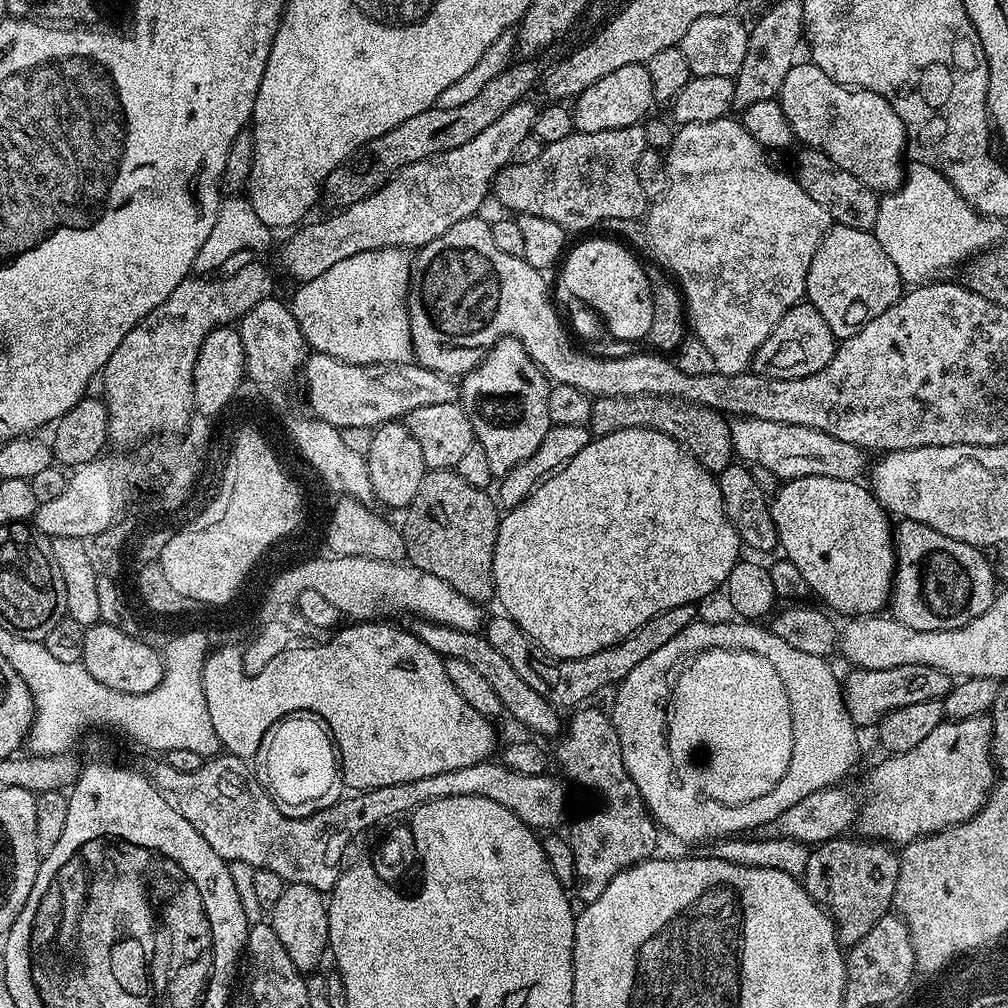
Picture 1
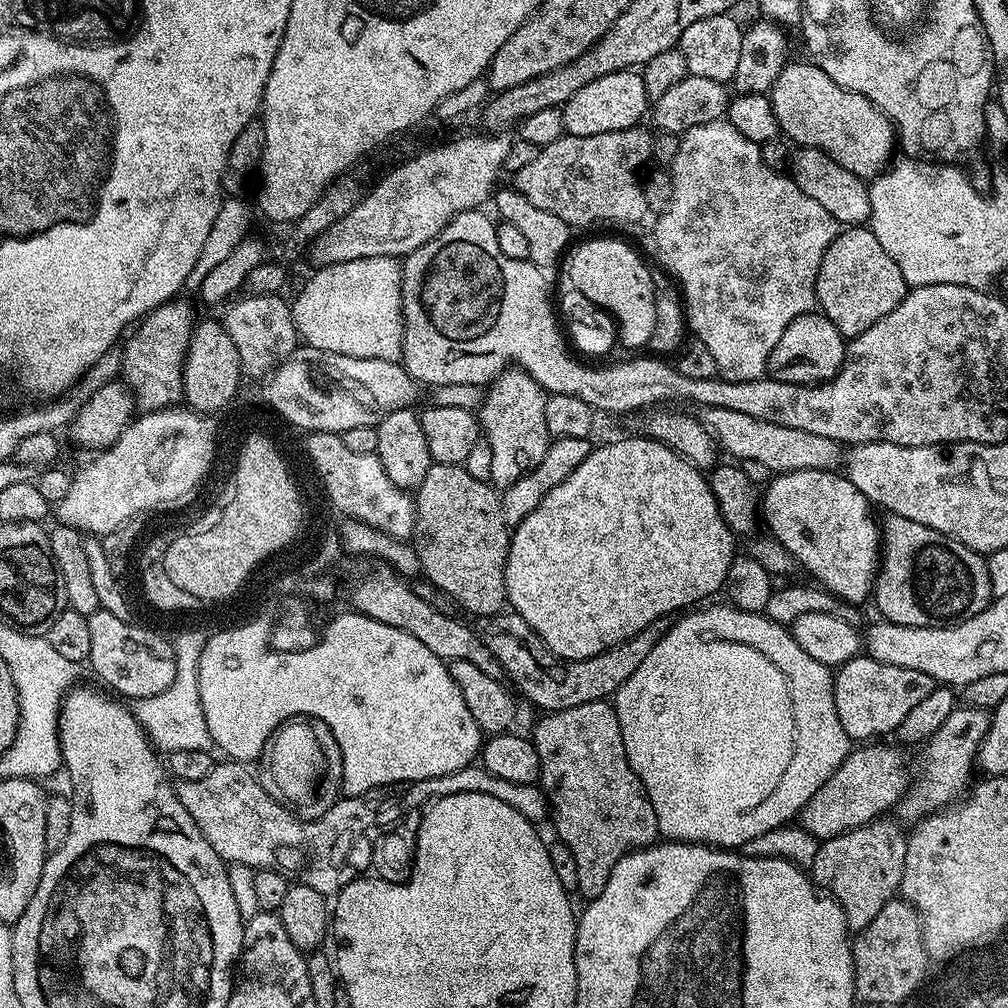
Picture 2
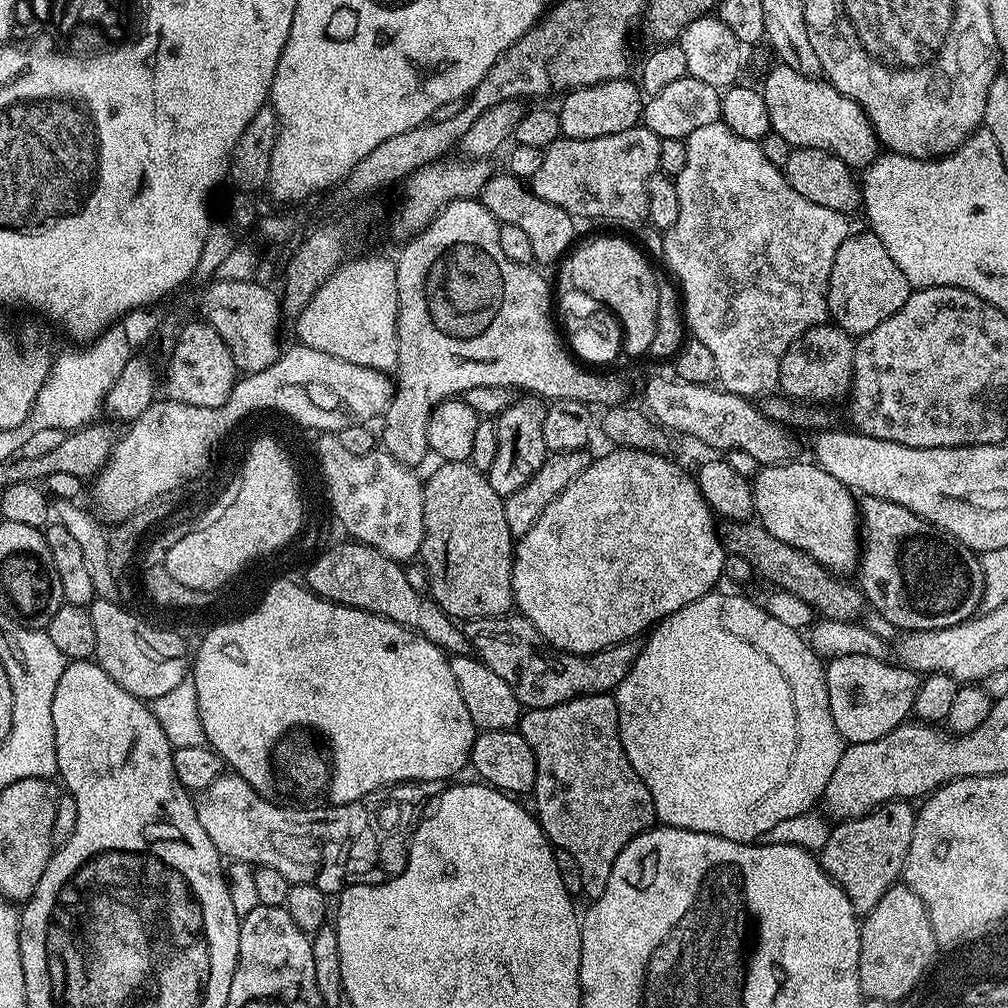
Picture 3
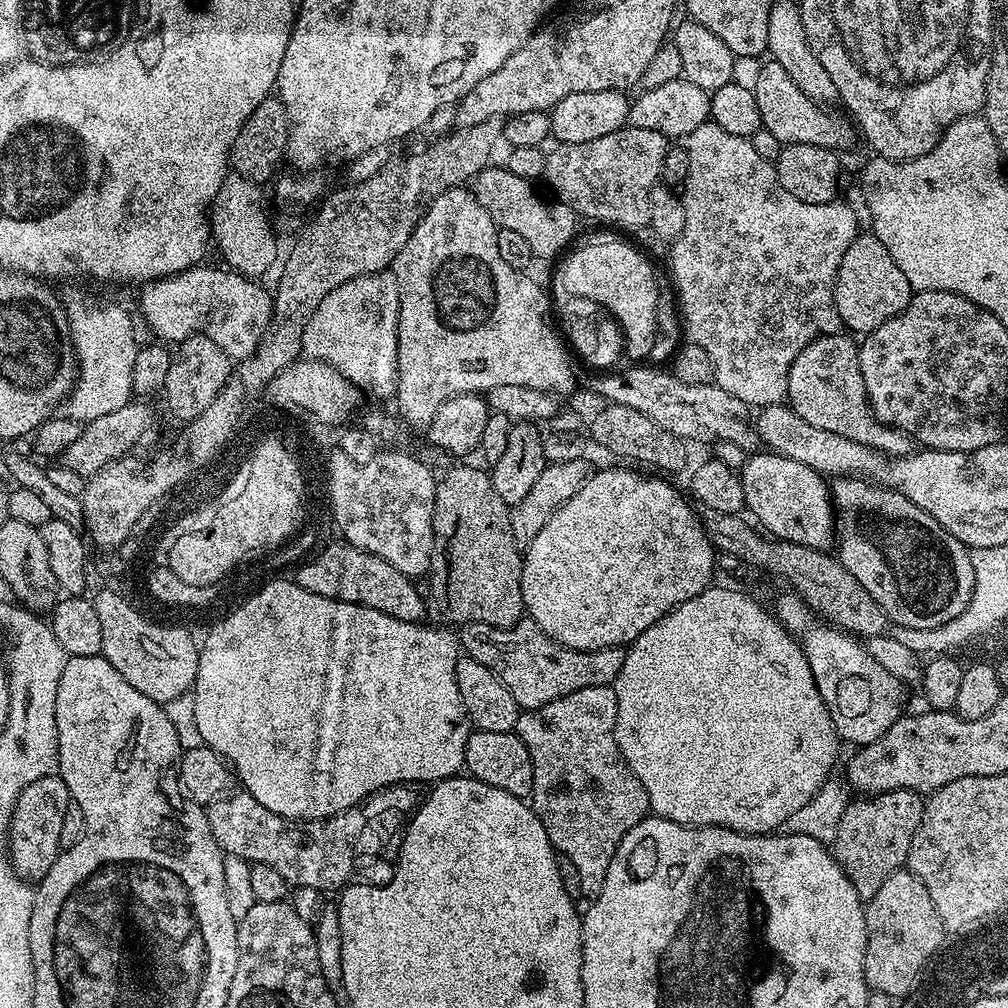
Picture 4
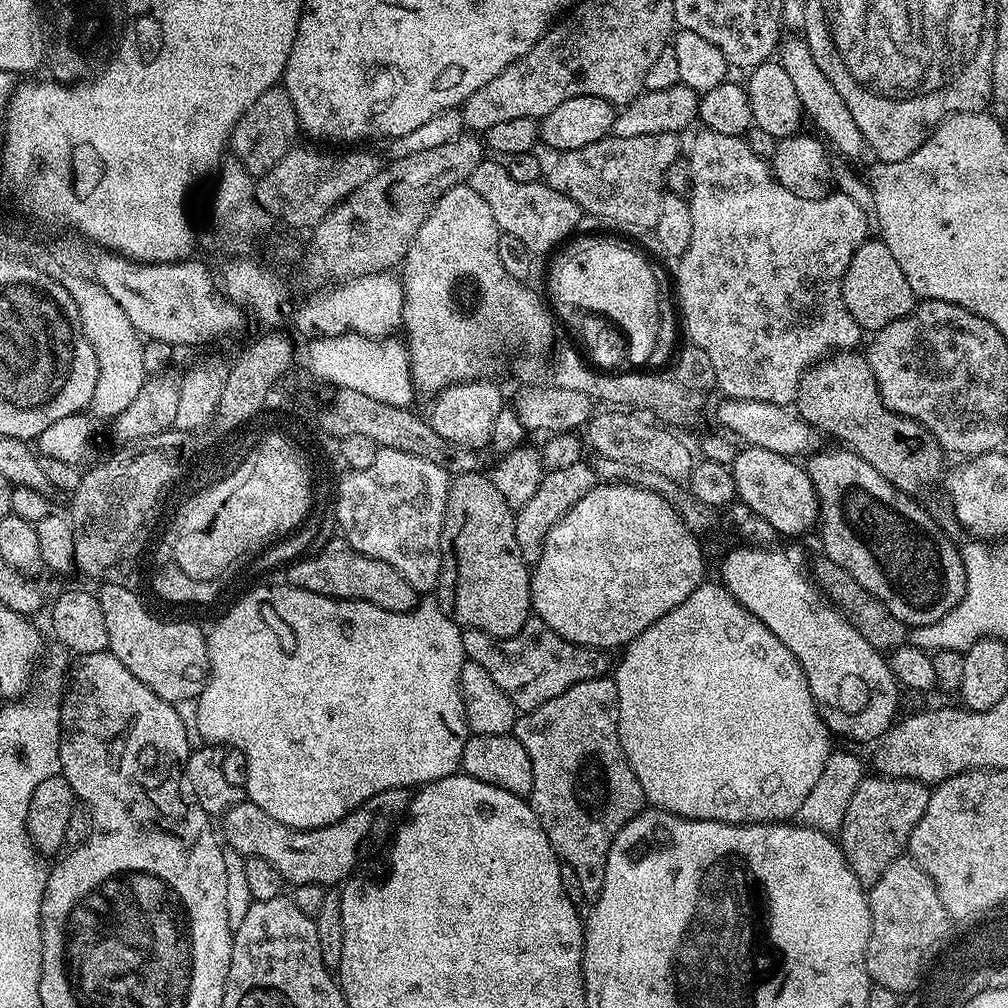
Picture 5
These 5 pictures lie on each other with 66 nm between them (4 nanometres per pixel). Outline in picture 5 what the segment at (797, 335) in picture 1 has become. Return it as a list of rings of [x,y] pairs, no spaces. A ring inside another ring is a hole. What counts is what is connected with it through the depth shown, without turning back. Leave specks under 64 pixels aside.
[[[841,350],[823,360],[817,360],[800,380],[800,385],[796,391],[794,407],[799,412],[800,417],[806,421],[817,433],[833,436],[833,441],[839,442],[849,451],[857,452],[882,478],[891,482],[899,492],[905,492],[907,496],[919,497],[919,492],[924,492],[932,483],[941,479],[945,471],[946,453],[940,444],[918,422],[906,418],[884,405],[878,390],[878,382],[874,378],[874,370],[870,370],[867,355],[856,350]]]

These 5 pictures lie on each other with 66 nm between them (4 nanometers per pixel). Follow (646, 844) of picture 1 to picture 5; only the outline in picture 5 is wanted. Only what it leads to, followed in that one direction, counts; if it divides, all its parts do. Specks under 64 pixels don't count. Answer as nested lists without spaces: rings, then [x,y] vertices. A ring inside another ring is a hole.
[[[608,674],[586,682],[578,682],[578,686],[570,686],[570,690],[566,690],[566,694],[558,694],[558,698],[550,698],[550,702],[538,706],[534,711],[517,715],[514,734],[518,738],[518,742],[522,742],[522,746],[526,746],[526,754],[530,754],[530,766],[534,766],[534,786],[530,797],[534,814],[543,826],[546,838],[552,849],[556,851],[556,857],[560,859],[561,864],[571,866],[575,870],[582,885],[584,900],[595,902],[602,894],[602,882],[606,882],[606,858],[610,854],[610,846],[614,842],[618,830],[622,830],[622,826],[626,826],[626,822],[630,822],[646,807],[642,786],[638,782],[638,778],[634,778],[634,770],[630,770],[630,762],[626,758],[626,754],[622,750],[622,742],[618,738],[618,686],[613,677]]]

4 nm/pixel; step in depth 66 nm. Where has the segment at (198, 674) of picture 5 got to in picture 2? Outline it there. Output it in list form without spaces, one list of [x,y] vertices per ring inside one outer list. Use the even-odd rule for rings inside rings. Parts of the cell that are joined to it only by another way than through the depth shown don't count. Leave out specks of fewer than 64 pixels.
[[[100,610],[87,618],[90,622],[90,654],[87,663],[92,664],[97,678],[101,680],[99,683],[105,689],[113,688],[108,690],[117,697],[129,696],[129,701],[135,702],[162,694],[162,690],[174,682],[176,649],[169,641],[167,644],[158,633],[140,624],[132,624],[131,619],[118,618],[118,614],[110,614],[110,610]]]

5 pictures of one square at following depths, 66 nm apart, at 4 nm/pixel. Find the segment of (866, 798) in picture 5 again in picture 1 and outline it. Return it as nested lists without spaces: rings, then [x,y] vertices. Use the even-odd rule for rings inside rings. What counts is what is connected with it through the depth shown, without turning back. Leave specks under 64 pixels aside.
[[[837,838],[815,845],[809,851],[802,877],[804,889],[836,924],[841,945],[856,944],[883,916],[893,911],[898,886],[900,856],[889,845],[867,838]]]

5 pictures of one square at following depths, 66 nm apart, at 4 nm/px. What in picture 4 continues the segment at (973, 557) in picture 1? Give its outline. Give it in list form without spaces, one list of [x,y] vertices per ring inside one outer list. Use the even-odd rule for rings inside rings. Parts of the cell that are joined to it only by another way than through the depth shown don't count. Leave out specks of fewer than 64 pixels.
[[[841,476],[831,481],[830,491],[832,503],[838,509],[836,535],[834,537],[835,547],[837,549],[840,547],[838,559],[850,574],[854,574],[854,577],[858,578],[858,582],[866,588],[867,593],[874,598],[874,601],[881,607],[891,623],[912,628],[938,627],[950,622],[951,619],[958,618],[966,610],[966,605],[970,603],[970,594],[974,594],[974,566],[972,565],[971,551],[965,544],[958,542],[958,538],[954,538],[954,534],[947,532],[941,524],[934,522],[934,518],[930,518],[930,514],[926,514],[926,510],[914,506],[914,502],[910,502],[910,498],[898,494],[893,488],[883,488],[881,484],[862,480],[858,476]]]

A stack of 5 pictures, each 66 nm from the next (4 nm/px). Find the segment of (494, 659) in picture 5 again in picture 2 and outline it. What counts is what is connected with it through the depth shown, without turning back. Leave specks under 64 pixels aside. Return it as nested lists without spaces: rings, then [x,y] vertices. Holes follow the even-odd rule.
[[[501,610],[496,615],[487,617],[481,624],[484,625],[479,625],[478,631],[482,642],[486,642],[490,654],[494,654],[494,658],[498,658],[498,662],[504,667],[504,676],[512,679],[511,687],[521,697],[524,695],[530,703],[544,708],[540,710],[545,713],[570,710],[570,706],[582,706],[586,702],[615,697],[622,682],[626,682],[626,678],[634,674],[646,654],[667,634],[670,625],[667,619],[661,618],[650,622],[650,626],[626,638],[626,642],[615,644],[602,654],[594,654],[581,660],[563,660],[544,645],[539,634],[526,622],[526,618],[522,618],[517,612]]]

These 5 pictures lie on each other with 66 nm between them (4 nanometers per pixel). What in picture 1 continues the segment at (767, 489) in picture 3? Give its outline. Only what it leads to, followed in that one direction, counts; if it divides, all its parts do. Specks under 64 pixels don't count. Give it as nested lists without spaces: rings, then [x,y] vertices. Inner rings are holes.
[[[811,476],[810,478],[794,478],[781,483],[780,489],[776,491],[776,495],[771,497],[772,517],[774,518],[774,526],[776,533],[780,539],[779,547],[784,548],[783,555],[790,562],[794,562],[794,566],[798,566],[798,570],[802,574],[802,578],[806,578],[809,593],[820,600],[825,600],[829,604],[827,607],[833,613],[841,612],[844,618],[855,618],[857,616],[874,616],[885,611],[886,605],[889,603],[892,594],[892,581],[896,574],[896,550],[894,547],[894,528],[890,521],[889,513],[884,511],[884,507],[876,501],[875,496],[867,487],[863,488],[863,483],[855,480],[843,480],[842,478],[818,478]]]

